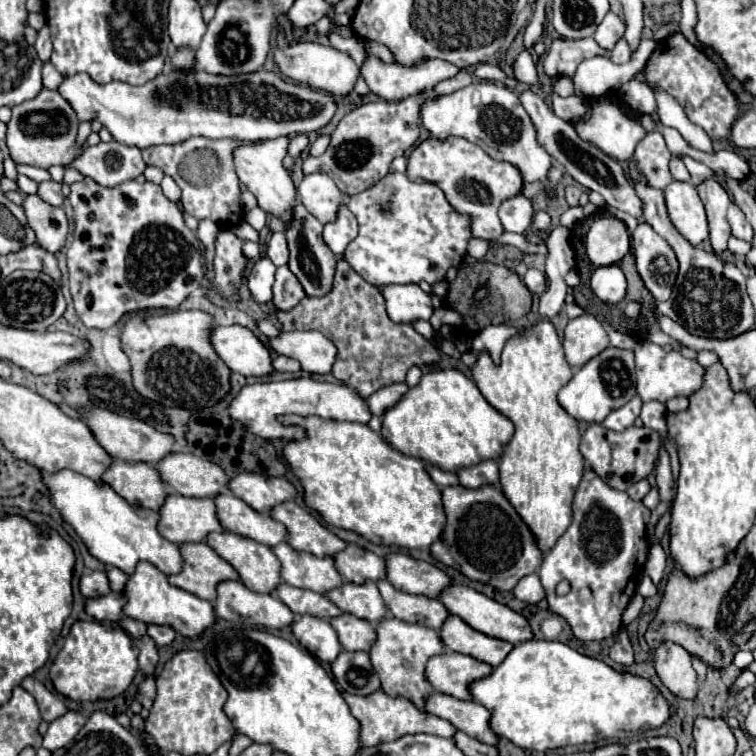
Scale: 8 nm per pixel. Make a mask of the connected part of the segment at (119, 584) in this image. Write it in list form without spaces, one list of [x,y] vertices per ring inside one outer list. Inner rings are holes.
[[[108,567],[108,569],[106,569],[106,575],[108,575],[108,581],[110,581],[110,589],[112,589],[114,593],[120,593],[120,591],[124,589],[124,585],[126,585],[128,575],[122,573],[122,571],[116,569],[116,567]]]

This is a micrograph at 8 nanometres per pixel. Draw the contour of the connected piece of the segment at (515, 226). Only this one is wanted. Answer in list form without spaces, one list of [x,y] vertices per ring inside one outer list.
[[[522,193],[512,199],[506,199],[498,209],[502,227],[510,233],[524,233],[532,223],[532,215],[534,209],[530,213],[530,199],[526,199]]]

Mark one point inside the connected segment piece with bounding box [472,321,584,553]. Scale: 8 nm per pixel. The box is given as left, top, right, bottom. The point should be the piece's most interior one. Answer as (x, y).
(540, 467)

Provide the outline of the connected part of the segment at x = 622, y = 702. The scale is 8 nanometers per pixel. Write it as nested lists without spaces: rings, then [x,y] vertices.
[[[544,639],[516,643],[512,651],[506,655],[506,659],[500,665],[496,665],[490,675],[470,683],[470,695],[474,701],[478,701],[490,711],[490,729],[494,729],[498,737],[508,739],[518,747],[534,751],[548,751],[580,743],[596,743],[608,737],[622,735],[634,737],[642,731],[660,727],[670,713],[668,703],[648,679],[614,671],[606,663],[580,655],[578,651],[570,649],[560,641]]]

